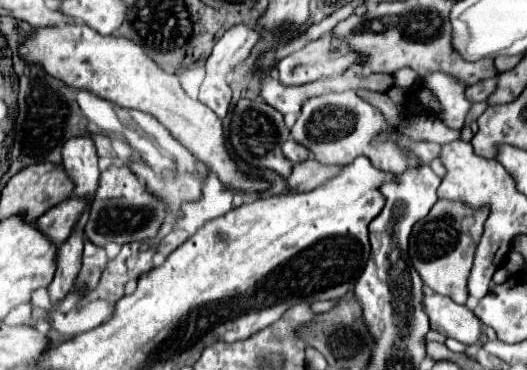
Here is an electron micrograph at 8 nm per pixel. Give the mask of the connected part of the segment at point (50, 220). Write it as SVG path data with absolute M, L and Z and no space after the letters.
M72 195L68 201L58 203L56 207L48 209L36 221L36 225L40 227L40 231L44 231L50 237L52 243L60 245L62 241L68 239L68 235L72 233L72 227L76 227L76 219L80 219L80 215L84 215L88 205L90 203L84 203L84 199L76 199Z

